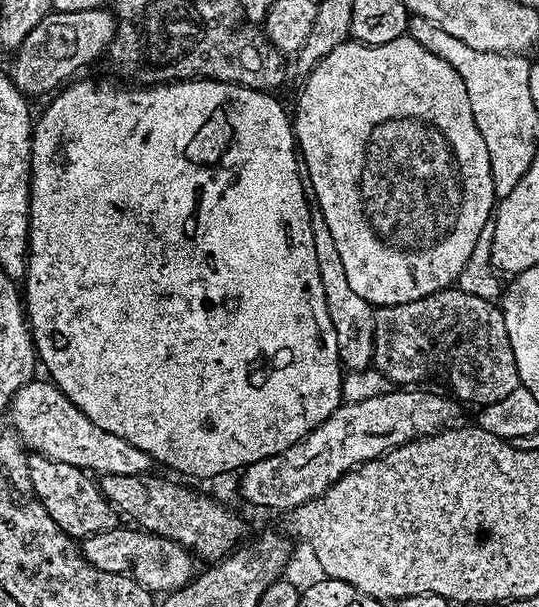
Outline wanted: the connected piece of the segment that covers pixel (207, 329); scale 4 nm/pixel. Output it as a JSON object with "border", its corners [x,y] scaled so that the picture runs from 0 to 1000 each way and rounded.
{"border":[[[356,130],[356,132],[351,132],[351,133],[325,133],[325,135],[321,135],[321,137],[297,137],[297,138],[291,138],[291,140],[263,140],[263,142],[258,142],[258,143],[256,143],[256,145],[254,145],[254,147],[249,147],[249,148],[256,148],[256,150],[232,150],[232,147],[230,147],[230,145],[226,145],[226,143],[217,143],[217,140],[215,140],[215,138],[212,138],[212,137],[145,137],[145,138],[141,138],[141,140],[139,140],[139,143],[137,143],[137,145],[134,145],[134,147],[132,147],[132,150],[130,150],[130,157],[111,157],[111,155],[113,155],[113,153],[108,153],[108,155],[102,155],[102,157],[100,157],[100,158],[98,158],[98,161],[95,161],[95,163],[93,163],[93,165],[96,165],[96,163],[100,163],[100,161],[102,161],[102,163],[100,163],[100,165],[96,165],[96,166],[95,166],[95,170],[93,170],[93,171],[89,171],[89,173],[87,173],[87,176],[85,176],[85,178],[82,178],[82,180],[80,180],[80,183],[78,183],[78,191],[74,191],[74,193],[72,193],[72,196],[71,196],[71,191],[69,191],[69,196],[67,196],[67,201],[65,201],[65,203],[63,203],[63,204],[61,204],[61,209],[59,209],[59,221],[58,221],[58,224],[56,224],[56,422],[52,422],[52,425],[48,425],[48,458],[46,458],[46,461],[45,461],[45,511],[46,511],[46,514],[48,514],[48,524],[50,524],[50,527],[52,527],[52,530],[54,530],[54,535],[56,535],[56,549],[58,549],[58,552],[61,552],[61,555],[63,555],[63,570],[65,570],[65,573],[67,573],[67,585],[69,585],[69,590],[71,590],[71,591],[72,591],[72,593],[74,593],[74,598],[76,598],[76,603],[78,603],[78,598],[80,598],[80,601],[82,601],[82,603],[85,603],[85,611],[87,611],[87,614],[89,614],[89,616],[93,616],[93,618],[87,618],[87,619],[91,619],[91,623],[93,623],[93,624],[95,624],[95,626],[96,626],[96,629],[100,629],[100,633],[102,633],[102,634],[104,634],[104,636],[106,636],[106,638],[108,638],[108,639],[111,639],[111,643],[113,643],[113,644],[117,644],[117,647],[119,647],[119,649],[122,649],[122,651],[124,651],[124,652],[126,652],[126,654],[128,654],[128,656],[130,656],[130,659],[132,659],[132,661],[135,661],[135,664],[139,664],[139,667],[143,667],[143,671],[147,671],[147,674],[148,674],[148,675],[150,675],[150,677],[152,677],[152,679],[156,679],[156,682],[160,682],[160,685],[163,685],[163,687],[165,687],[165,689],[167,689],[167,692],[169,692],[169,694],[171,694],[171,695],[173,695],[173,697],[176,697],[176,699],[178,699],[178,700],[186,700],[186,707],[200,707],[200,713],[215,713],[215,720],[230,720],[230,727],[237,727],[237,728],[239,728],[239,730],[243,730],[243,731],[245,731],[245,733],[252,733],[252,740],[260,740],[260,741],[262,741],[262,743],[265,743],[265,745],[267,745],[267,746],[275,746],[275,748],[276,748],[276,750],[278,750],[278,753],[280,753],[280,758],[284,758],[284,761],[286,761],[286,763],[288,763],[288,764],[293,764],[293,763],[302,763],[302,766],[304,766],[304,768],[308,768],[308,769],[317,769],[317,773],[319,773],[319,774],[323,774],[323,776],[332,776],[332,779],[334,779],[334,781],[338,781],[338,783],[354,783],[354,786],[356,786],[356,787],[360,787],[360,789],[397,789],[397,787],[401,787],[401,786],[403,786],[403,783],[419,783],[419,781],[423,781],[423,779],[425,779],[425,776],[434,776],[434,779],[442,779],[442,778],[447,778],[447,774],[449,774],[449,771],[451,771],[451,769],[458,769],[458,768],[460,768],[460,766],[468,766],[468,764],[469,764],[469,763],[473,763],[473,761],[475,761],[475,759],[482,759],[482,758],[484,758],[484,756],[488,756],[488,755],[490,755],[490,753],[505,753],[505,751],[506,751],[506,750],[510,750],[510,748],[512,748],[512,746],[519,746],[519,745],[521,745],[521,743],[525,743],[525,741],[527,741],[527,740],[534,740],[534,738],[536,738],[536,736],[540,736],[540,735],[542,735],[542,733],[549,733],[549,731],[551,731],[551,730],[553,730],[553,728],[555,728],[555,727],[557,727],[557,725],[560,725],[560,722],[562,722],[562,720],[566,720],[566,718],[568,718],[568,715],[571,715],[571,712],[573,712],[573,710],[577,710],[577,708],[579,708],[579,707],[586,707],[586,705],[588,705],[588,703],[592,703],[592,702],[594,702],[594,700],[596,700],[596,697],[597,697],[597,695],[599,695],[599,694],[601,694],[601,692],[603,692],[603,690],[607,690],[607,689],[609,689],[609,687],[610,687],[610,684],[614,684],[614,682],[616,682],[616,680],[618,680],[618,679],[620,679],[620,677],[622,677],[622,674],[623,674],[623,672],[625,672],[625,671],[629,671],[629,669],[631,669],[631,666],[633,666],[633,664],[635,664],[635,619],[636,619],[636,616],[638,616],[638,606],[636,606],[636,603],[635,603],[635,600],[633,600],[633,598],[629,598],[629,596],[627,596],[627,577],[625,577],[625,575],[623,575],[623,542],[616,542],[616,522],[609,522],[609,502],[607,502],[607,501],[605,501],[605,498],[603,498],[603,496],[601,496],[601,470],[594,470],[594,443],[592,443],[592,442],[590,442],[590,438],[588,438],[588,437],[586,437],[586,404],[579,404],[579,364],[577,364],[577,362],[575,362],[575,356],[577,356],[577,353],[579,353],[579,334],[577,334],[577,329],[575,329],[575,328],[573,328],[573,326],[571,326],[571,308],[570,308],[570,303],[568,303],[568,301],[566,301],[566,300],[564,300],[564,288],[562,288],[562,283],[560,283],[560,282],[558,282],[558,280],[557,280],[557,255],[555,255],[555,250],[553,250],[553,249],[551,249],[551,247],[549,247],[549,231],[547,231],[547,226],[545,226],[545,211],[544,211],[544,208],[542,208],[542,196],[540,196],[540,191],[538,191],[538,189],[536,189],[536,188],[534,188],[534,183],[532,183],[532,178],[531,178],[531,183],[529,183],[529,180],[527,180],[527,178],[523,178],[523,176],[521,176],[521,173],[519,173],[519,171],[516,171],[516,170],[514,170],[514,166],[512,166],[512,165],[508,165],[508,163],[506,163],[506,161],[508,161],[508,160],[510,160],[510,158],[508,158],[508,157],[506,157],[506,155],[501,155],[501,153],[495,153],[495,152],[492,152],[492,150],[477,150],[477,148],[475,148],[475,147],[460,147],[460,145],[458,145],[458,143],[447,143],[447,142],[445,142],[445,140],[438,140],[438,138],[436,138],[436,137],[410,137],[410,135],[408,135],[408,133],[401,133],[401,132],[399,132],[399,130]]]}

